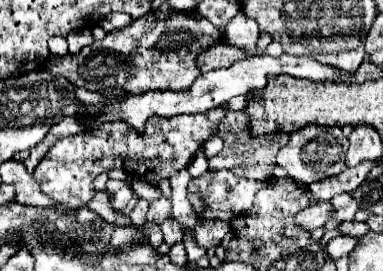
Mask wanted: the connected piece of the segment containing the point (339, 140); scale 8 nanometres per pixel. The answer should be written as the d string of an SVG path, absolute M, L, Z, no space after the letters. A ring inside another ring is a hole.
M308 125L296 133L290 135L288 145L284 145L278 151L276 163L282 167L288 177L292 177L300 185L308 185L314 181L322 181L324 177L336 175L344 169L344 157L348 151L348 139L342 135L340 127L320 127L320 125Z

